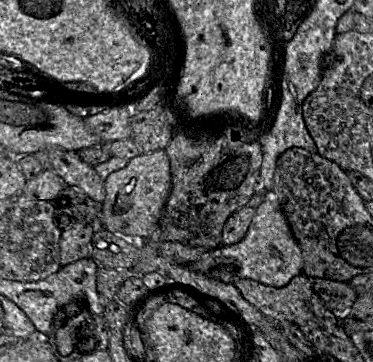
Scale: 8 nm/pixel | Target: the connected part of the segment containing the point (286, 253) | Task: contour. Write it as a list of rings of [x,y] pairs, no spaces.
[[[269,191],[255,209],[255,214],[244,238],[232,245],[221,245],[207,251],[190,268],[224,283],[240,278],[255,280],[267,286],[283,287],[302,273],[303,259],[300,247],[280,207],[276,195]]]

